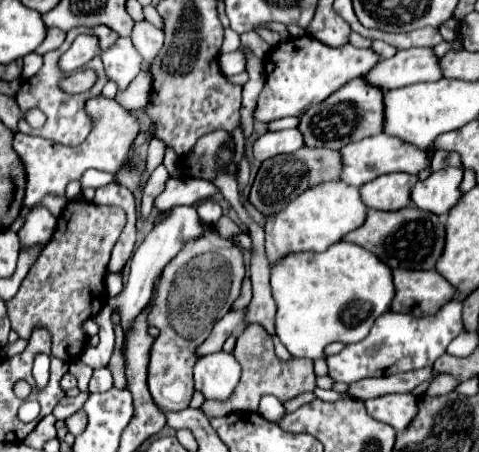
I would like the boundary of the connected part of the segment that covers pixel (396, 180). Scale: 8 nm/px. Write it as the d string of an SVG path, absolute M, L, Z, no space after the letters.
M388 173L364 183L360 187L360 199L366 207L380 211L398 211L410 203L410 191L416 183L416 175L410 173Z

